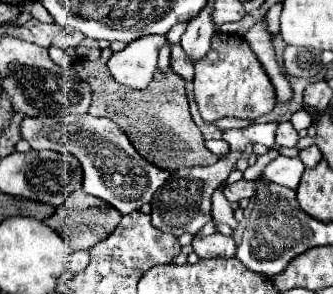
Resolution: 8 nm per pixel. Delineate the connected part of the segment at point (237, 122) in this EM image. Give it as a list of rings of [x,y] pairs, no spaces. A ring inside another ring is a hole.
[[[223,119],[223,121],[217,121],[215,125],[219,129],[241,129],[241,127],[249,127],[253,121],[247,121],[247,119]]]

